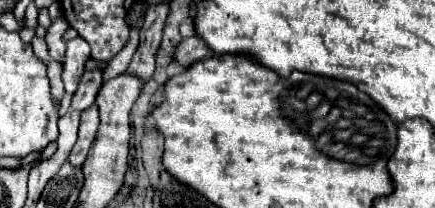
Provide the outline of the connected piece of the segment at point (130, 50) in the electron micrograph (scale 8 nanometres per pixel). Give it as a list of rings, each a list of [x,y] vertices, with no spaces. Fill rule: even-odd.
[[[139,22],[139,26],[135,26],[135,28],[131,30],[129,42],[127,42],[127,46],[121,50],[121,54],[117,54],[111,62],[107,62],[107,68],[103,70],[103,80],[109,80],[109,78],[113,78],[113,76],[119,76],[119,74],[123,74],[123,72],[127,70],[127,66],[129,66],[129,62],[131,62],[135,50],[137,50],[137,46],[139,46],[139,28],[141,28],[141,22]]]

